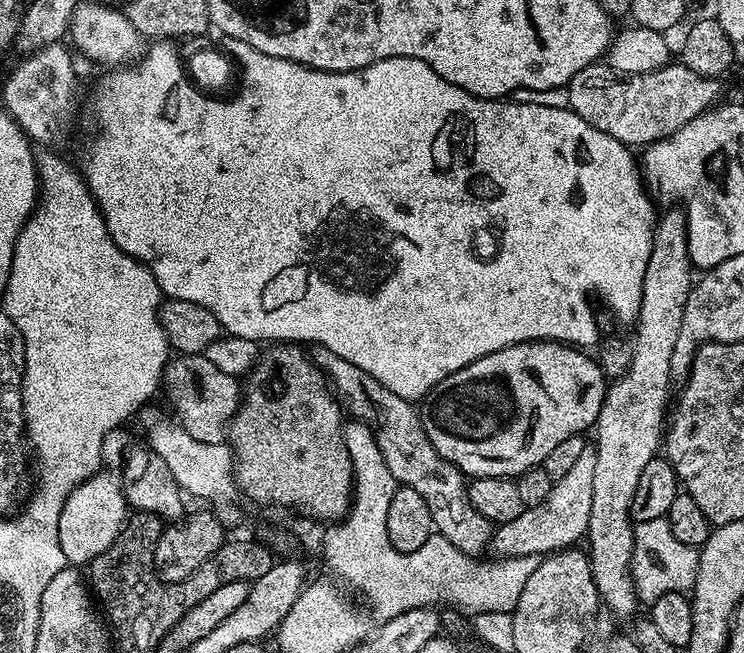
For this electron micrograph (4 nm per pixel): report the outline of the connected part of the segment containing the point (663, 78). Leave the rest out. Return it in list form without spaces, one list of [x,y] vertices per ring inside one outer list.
[[[597,62],[574,74],[566,86],[566,104],[594,130],[602,130],[602,134],[610,134],[610,138],[618,138],[618,142],[629,146],[647,146],[709,111],[721,99],[720,83],[717,77],[694,74],[694,70],[679,62],[633,76],[621,76],[607,63]]]

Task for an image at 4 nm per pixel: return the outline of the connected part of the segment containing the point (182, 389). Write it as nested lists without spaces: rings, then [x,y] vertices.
[[[202,354],[177,355],[164,365],[162,392],[168,395],[173,410],[177,412],[180,427],[190,434],[190,438],[198,438],[198,442],[225,443],[228,421],[236,415],[242,403],[242,388],[236,384],[239,384],[237,377],[222,374],[222,370],[216,369]]]

